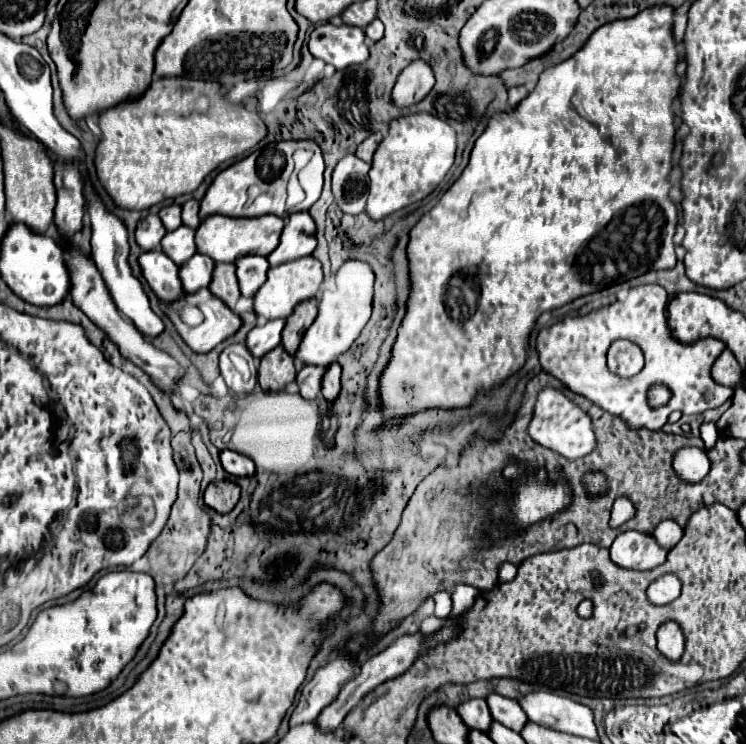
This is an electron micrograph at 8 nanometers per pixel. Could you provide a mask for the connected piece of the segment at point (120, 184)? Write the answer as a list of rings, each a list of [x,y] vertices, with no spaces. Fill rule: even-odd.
[[[166,76],[166,78],[160,78],[160,80],[152,82],[152,84],[148,86],[148,90],[146,90],[140,98],[120,102],[120,104],[116,104],[116,106],[112,106],[112,108],[100,112],[98,124],[100,124],[100,130],[102,130],[102,140],[100,140],[100,144],[96,146],[94,166],[96,166],[96,176],[98,176],[100,184],[104,186],[104,190],[108,192],[108,196],[112,198],[112,202],[114,202],[116,206],[126,208],[126,210],[148,210],[150,206],[154,206],[154,204],[158,204],[158,202],[162,202],[162,200],[166,200],[166,198],[176,198],[176,196],[180,196],[180,194],[190,194],[190,192],[194,192],[194,190],[200,186],[200,182],[202,182],[212,170],[216,170],[222,162],[226,162],[226,160],[230,160],[230,158],[236,158],[236,156],[248,152],[252,146],[256,146],[256,144],[264,138],[264,122],[262,122],[262,118],[256,116],[256,112],[246,110],[242,104],[230,104],[230,102],[226,102],[224,96],[218,92],[218,88],[220,88],[220,86],[218,86],[218,84],[212,84],[212,82],[184,80],[184,78],[168,78],[168,76]],[[200,96],[204,96],[204,98],[208,100],[208,108],[206,108],[206,110],[198,110],[198,108],[196,108],[196,102],[198,102]]]

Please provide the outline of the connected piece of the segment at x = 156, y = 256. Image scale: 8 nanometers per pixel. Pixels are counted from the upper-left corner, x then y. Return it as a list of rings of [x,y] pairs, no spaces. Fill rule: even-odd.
[[[162,250],[142,252],[138,256],[138,264],[142,268],[142,276],[162,302],[172,302],[184,294],[180,288],[180,278],[176,276],[178,266],[164,256]]]

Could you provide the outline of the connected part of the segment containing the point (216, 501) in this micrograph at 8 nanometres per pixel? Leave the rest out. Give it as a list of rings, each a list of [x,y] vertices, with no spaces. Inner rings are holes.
[[[214,480],[204,492],[204,504],[212,510],[226,514],[230,512],[240,498],[240,486],[230,480]]]

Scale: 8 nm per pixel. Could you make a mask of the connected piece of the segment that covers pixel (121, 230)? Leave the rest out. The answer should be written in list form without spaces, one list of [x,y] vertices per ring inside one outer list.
[[[86,182],[86,202],[88,202],[88,214],[92,218],[92,256],[94,262],[118,306],[118,310],[146,336],[146,338],[156,338],[164,330],[164,322],[150,310],[150,302],[142,290],[142,284],[138,278],[134,278],[130,266],[128,266],[128,232],[122,220],[118,220],[112,212],[108,212],[102,204],[102,200],[94,194],[94,188]]]

